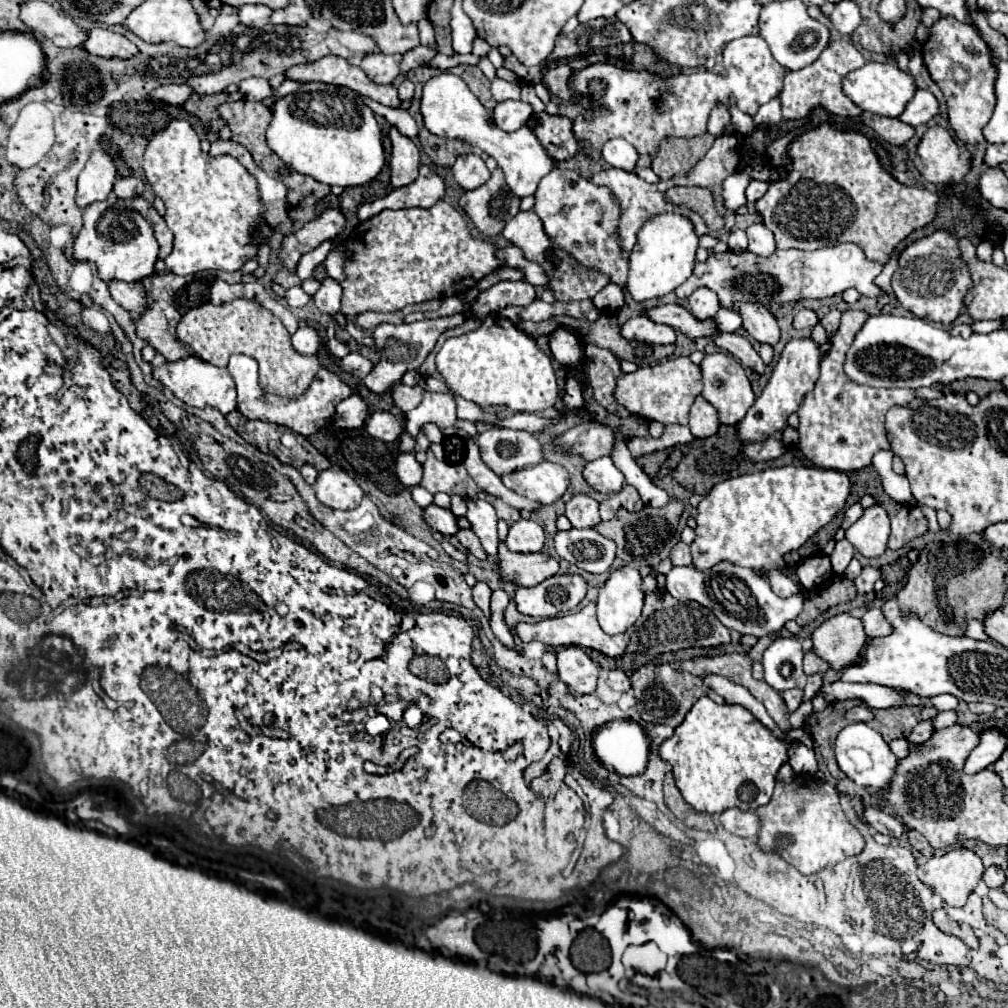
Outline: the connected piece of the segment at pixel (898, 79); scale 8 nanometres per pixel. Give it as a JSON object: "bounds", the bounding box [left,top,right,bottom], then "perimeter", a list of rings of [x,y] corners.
{"bounds":[843,63,915,117],"perimeter":[[[865,63],[861,69],[855,69],[843,77],[843,93],[863,111],[881,115],[881,117],[899,117],[907,101],[915,93],[915,81],[909,73],[901,71],[895,63]]]}

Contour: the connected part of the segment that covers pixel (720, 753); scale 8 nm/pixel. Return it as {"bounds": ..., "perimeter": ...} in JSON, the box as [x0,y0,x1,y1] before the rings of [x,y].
{"bounds":[659,697,787,815],"perimeter":[[[701,697],[675,733],[661,743],[659,757],[671,763],[683,799],[695,811],[713,815],[731,807],[755,811],[769,803],[777,771],[787,761],[787,745],[759,725],[745,707],[719,705],[709,697]]]}

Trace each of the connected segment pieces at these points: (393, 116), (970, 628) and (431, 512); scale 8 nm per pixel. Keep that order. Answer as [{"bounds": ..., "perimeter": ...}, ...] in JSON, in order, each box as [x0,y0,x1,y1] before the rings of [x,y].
[{"bounds":[361,97,417,139],"perimeter":[[[361,97],[361,101],[367,103],[377,115],[383,115],[383,117],[385,117],[393,127],[397,127],[399,133],[403,133],[405,137],[409,137],[409,139],[415,139],[415,137],[417,137],[417,125],[415,125],[415,119],[413,119],[407,111],[403,111],[403,109],[391,109],[391,107],[379,105],[377,101],[371,101],[369,97],[367,97],[367,99]]]},{"bounds":[965,621,989,641],"perimeter":[[[969,621],[965,635],[971,637],[971,639],[979,639],[979,641],[987,641],[989,639],[985,629],[983,629],[983,623],[979,623],[979,621]]]},{"bounds":[423,503,459,537],"perimeter":[[[433,503],[423,509],[423,519],[425,519],[425,523],[427,523],[433,531],[437,531],[437,533],[441,533],[441,535],[445,535],[445,537],[455,535],[455,533],[459,531],[459,527],[457,527],[457,517],[455,517],[449,509],[437,507],[437,505],[433,505]]]}]

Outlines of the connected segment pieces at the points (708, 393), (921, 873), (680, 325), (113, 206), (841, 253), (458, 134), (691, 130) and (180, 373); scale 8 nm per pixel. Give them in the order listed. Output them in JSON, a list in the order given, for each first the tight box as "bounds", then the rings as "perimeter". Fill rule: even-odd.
[{"bounds":[701,353,755,425],"perimeter":[[[711,353],[705,355],[701,361],[701,377],[703,377],[703,391],[701,395],[719,411],[719,421],[723,425],[737,425],[747,409],[755,403],[755,393],[751,389],[751,383],[743,371],[743,367],[737,363],[737,359],[729,353]]]},{"bounds":[917,849,983,907],"perimeter":[[[953,849],[919,863],[917,877],[949,907],[963,907],[983,875],[983,863],[969,849]]]},{"bounds":[649,305,717,339],"perimeter":[[[659,305],[649,311],[649,319],[655,323],[671,325],[673,329],[681,331],[683,335],[695,339],[695,337],[713,337],[717,333],[717,321],[705,319],[699,321],[691,315],[687,307],[681,305]]]},{"bounds":[73,197,159,281],"perimeter":[[[119,197],[95,201],[83,211],[83,229],[75,237],[73,257],[77,261],[91,261],[97,267],[97,277],[103,281],[139,281],[153,273],[159,245],[151,233],[147,219],[131,209]]]},{"bounds":[675,243,883,309],"perimeter":[[[841,243],[835,247],[823,247],[815,251],[801,251],[801,249],[777,249],[769,257],[755,255],[751,251],[743,253],[715,253],[709,255],[707,261],[697,263],[691,277],[675,289],[679,299],[687,299],[695,289],[707,287],[717,293],[719,305],[731,309],[737,301],[751,301],[751,303],[797,303],[801,299],[825,299],[845,289],[853,287],[865,297],[879,297],[879,287],[873,279],[883,271],[883,265],[875,261],[867,261],[863,249],[855,243]]]},{"bounds":[421,73,553,199],"perimeter":[[[441,73],[423,85],[421,115],[423,115],[425,127],[433,135],[467,141],[469,145],[475,145],[475,147],[483,149],[489,157],[493,157],[505,173],[507,187],[519,199],[533,195],[541,177],[545,177],[553,169],[551,157],[539,145],[539,141],[537,141],[535,133],[531,133],[529,125],[525,125],[513,133],[503,133],[497,125],[493,125],[491,113],[469,91],[465,81],[453,73]]]},{"bounds":[571,35,785,161],"perimeter":[[[751,35],[751,37],[735,39],[726,45],[722,56],[725,71],[727,71],[725,75],[715,75],[711,71],[697,71],[697,73],[689,73],[689,75],[679,73],[679,75],[671,75],[671,77],[661,77],[661,75],[655,75],[649,71],[621,69],[611,63],[595,63],[595,65],[589,65],[589,67],[577,71],[571,79],[571,89],[577,95],[581,95],[585,111],[579,113],[577,119],[573,121],[573,133],[579,141],[589,141],[589,159],[597,161],[601,157],[601,149],[603,149],[605,141],[615,139],[615,137],[629,141],[639,155],[655,157],[657,147],[659,147],[661,139],[665,139],[665,137],[687,137],[689,139],[689,137],[703,135],[707,131],[709,113],[717,103],[723,103],[725,107],[729,107],[729,99],[733,97],[743,113],[755,115],[763,103],[771,101],[773,97],[777,97],[781,93],[785,67],[775,61],[775,57],[771,55],[769,45],[763,41],[763,37]],[[591,79],[599,79],[603,83],[603,91],[605,91],[603,97],[589,99],[587,85]]]},{"bounds":[153,355,237,415],"perimeter":[[[187,355],[175,363],[161,363],[153,365],[153,377],[161,381],[177,399],[191,407],[213,407],[219,409],[223,415],[237,409],[237,393],[235,393],[235,381],[229,375],[227,369],[215,367],[197,355]]]}]

